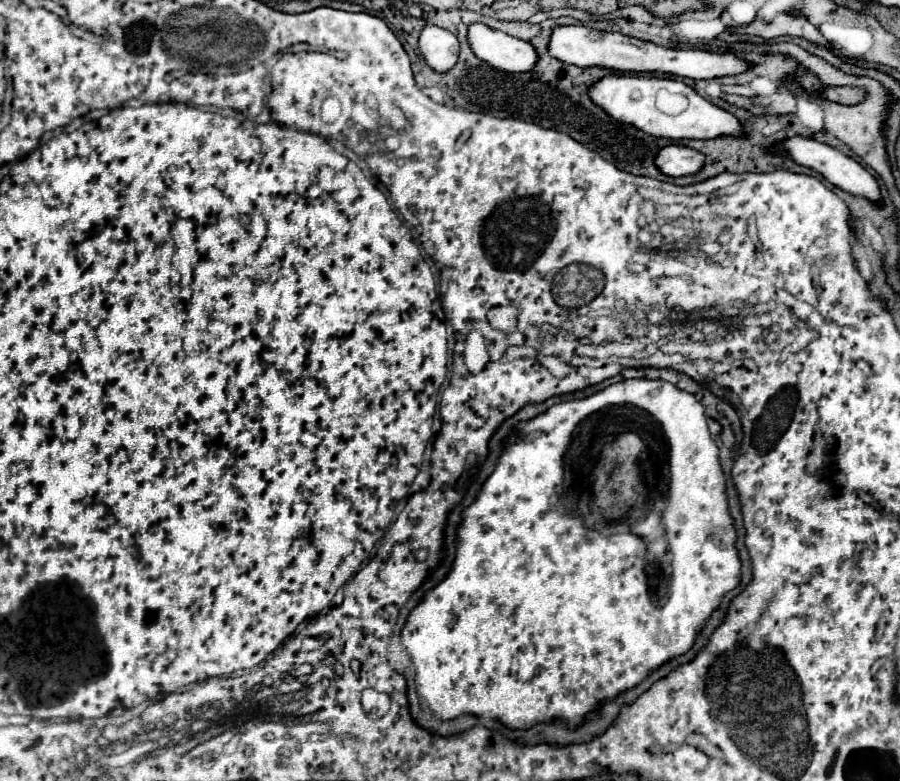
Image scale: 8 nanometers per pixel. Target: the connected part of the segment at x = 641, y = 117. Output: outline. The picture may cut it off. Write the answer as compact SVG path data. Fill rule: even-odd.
M607 74L589 88L591 100L603 108L613 120L631 124L651 136L657 138L669 138L669 140L713 140L721 136L743 136L745 128L743 124L727 110L715 106L713 102L705 100L697 94L695 88L687 86L683 80L675 78L651 78L651 76L639 76L639 74Z

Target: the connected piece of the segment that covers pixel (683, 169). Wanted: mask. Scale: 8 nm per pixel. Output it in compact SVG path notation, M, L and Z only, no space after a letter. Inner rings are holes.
M671 144L659 150L655 164L667 176L691 176L703 168L705 154L687 146Z

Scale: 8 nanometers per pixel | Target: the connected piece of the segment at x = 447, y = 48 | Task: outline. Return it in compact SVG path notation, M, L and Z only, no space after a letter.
M427 24L419 36L419 50L435 72L447 72L459 56L457 36L435 24Z

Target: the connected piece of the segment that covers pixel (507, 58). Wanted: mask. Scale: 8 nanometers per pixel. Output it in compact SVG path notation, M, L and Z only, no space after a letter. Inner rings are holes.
M469 24L467 40L471 52L497 70L529 72L535 68L537 52L529 42L517 40L501 30L487 28L487 24Z

